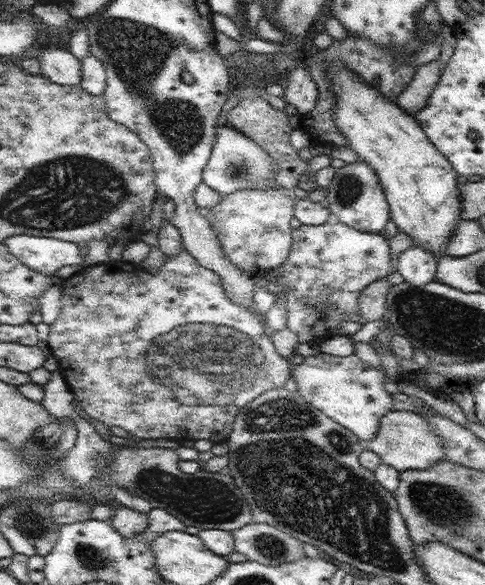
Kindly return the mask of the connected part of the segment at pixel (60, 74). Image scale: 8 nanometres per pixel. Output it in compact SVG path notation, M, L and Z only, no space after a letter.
M49 48L43 54L37 56L43 74L49 76L53 82L61 82L67 86L79 86L81 84L81 60L75 58L71 52Z

